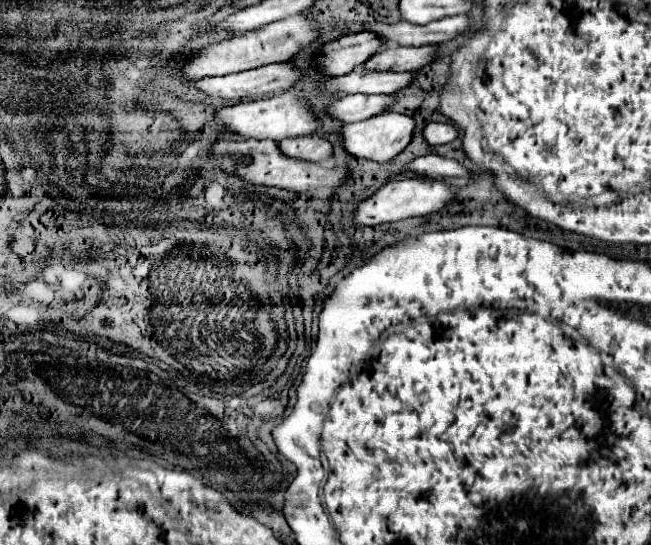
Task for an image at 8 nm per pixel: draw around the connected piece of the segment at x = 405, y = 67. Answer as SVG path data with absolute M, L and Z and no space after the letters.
M388 45L376 55L372 55L364 69L368 71L416 71L424 67L426 63L432 63L432 57L436 53L436 45L424 45L424 47L394 47Z

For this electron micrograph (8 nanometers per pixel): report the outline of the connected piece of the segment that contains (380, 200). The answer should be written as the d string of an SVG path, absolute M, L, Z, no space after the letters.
M406 177L406 179L394 179L382 185L374 195L368 199L360 201L358 207L354 209L354 225L362 227L376 227L380 223L390 223L390 221L400 221L408 217L420 217L420 215L430 215L452 201L452 191L446 183L442 181L432 181L424 177Z

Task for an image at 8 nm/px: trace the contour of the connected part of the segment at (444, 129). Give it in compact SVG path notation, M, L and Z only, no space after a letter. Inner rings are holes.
M428 123L422 129L422 135L428 145L444 145L450 143L458 135L458 131L450 123Z

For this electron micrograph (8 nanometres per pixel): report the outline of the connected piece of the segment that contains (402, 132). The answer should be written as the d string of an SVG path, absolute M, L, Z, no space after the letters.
M384 111L382 115L370 117L366 121L344 125L338 131L338 141L344 147L344 151L348 155L352 155L352 157L370 159L370 161L376 161L376 163L388 163L388 161L392 161L410 143L414 127L416 127L416 123L414 123L412 117L402 115L402 113Z

